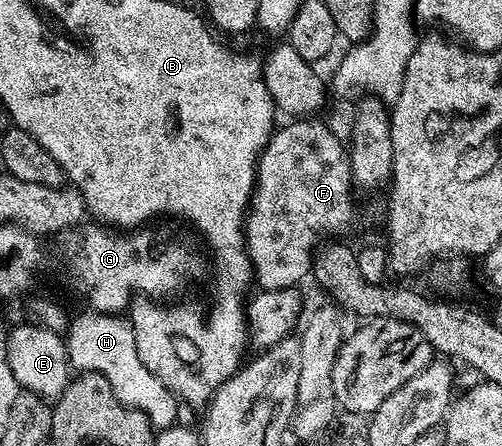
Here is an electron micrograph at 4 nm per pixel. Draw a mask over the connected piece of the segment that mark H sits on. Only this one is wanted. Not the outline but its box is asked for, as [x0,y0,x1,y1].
[74,311,177,430]

